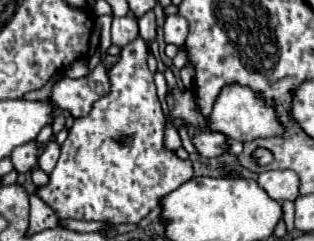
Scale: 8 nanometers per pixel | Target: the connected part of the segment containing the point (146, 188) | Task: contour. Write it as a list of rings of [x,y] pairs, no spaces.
[[[142,38],[126,44],[120,52],[118,64],[110,68],[112,90],[108,96],[100,98],[92,112],[84,118],[74,120],[74,126],[68,132],[66,142],[62,144],[62,154],[56,168],[50,174],[50,182],[44,188],[38,188],[38,196],[54,210],[58,218],[76,218],[76,220],[106,220],[112,224],[138,224],[148,216],[160,200],[176,190],[180,184],[192,178],[192,162],[180,160],[174,152],[168,152],[162,144],[164,136],[164,114],[156,96],[154,76],[146,66],[148,46]]]

